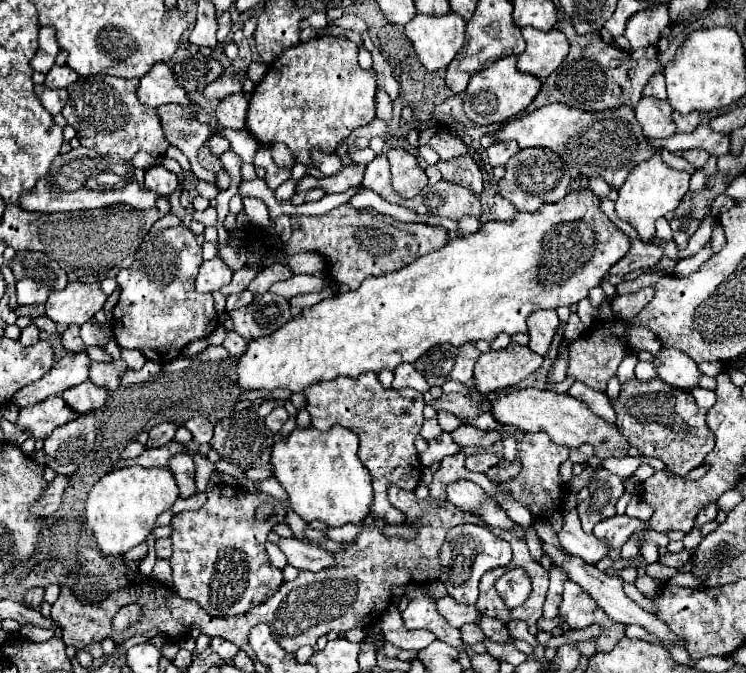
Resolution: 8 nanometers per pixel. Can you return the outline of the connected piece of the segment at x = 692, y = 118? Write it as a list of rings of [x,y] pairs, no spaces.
[[[694,111],[694,113],[688,113],[688,115],[682,115],[682,113],[672,113],[672,119],[676,123],[676,129],[678,131],[684,131],[684,133],[692,133],[696,129],[696,125],[700,123],[700,111]]]

